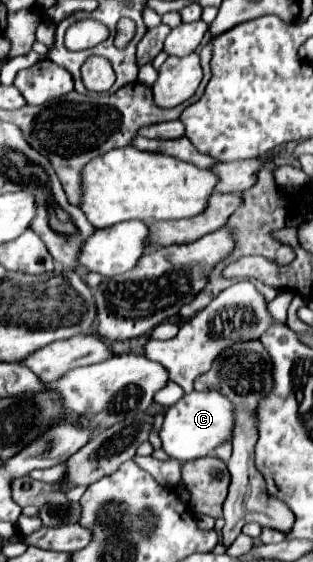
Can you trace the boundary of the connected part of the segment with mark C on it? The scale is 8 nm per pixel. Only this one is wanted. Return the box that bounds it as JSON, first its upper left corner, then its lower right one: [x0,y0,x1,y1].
[160,390,234,462]

